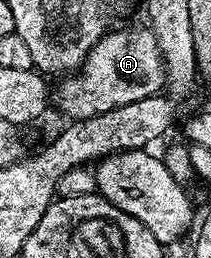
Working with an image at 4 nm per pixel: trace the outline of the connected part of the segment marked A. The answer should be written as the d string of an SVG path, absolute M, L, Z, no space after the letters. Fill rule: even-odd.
M149 27L117 29L106 32L92 47L82 66L63 76L58 89L56 85L56 105L58 101L67 118L95 117L104 111L136 103L136 99L148 99L163 92L167 84L166 68L154 32Z

